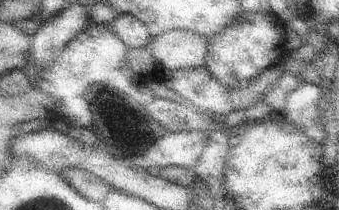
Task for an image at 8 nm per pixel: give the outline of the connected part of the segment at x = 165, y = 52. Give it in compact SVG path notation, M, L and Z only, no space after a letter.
M169 30L154 37L149 45L152 54L169 74L179 69L206 65L208 38L189 30Z

